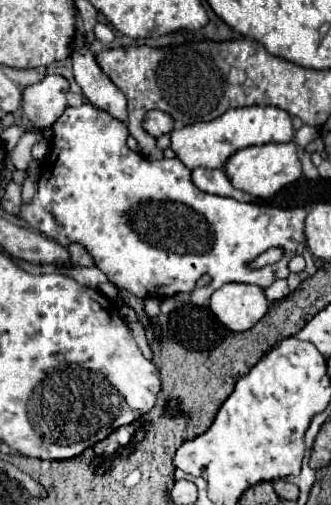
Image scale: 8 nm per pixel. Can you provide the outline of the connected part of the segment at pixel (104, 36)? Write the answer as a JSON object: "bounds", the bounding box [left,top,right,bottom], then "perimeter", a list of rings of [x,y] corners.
{"bounds":[95,24,113,46],"perimeter":[[[95,24],[95,38],[101,42],[101,44],[105,44],[105,46],[109,46],[111,42],[113,42],[113,30],[107,26],[107,24]]]}

